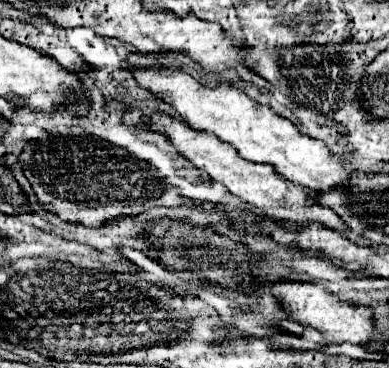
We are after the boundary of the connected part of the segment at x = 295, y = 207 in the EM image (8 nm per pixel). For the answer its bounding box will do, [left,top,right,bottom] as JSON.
[123,111,349,235]

